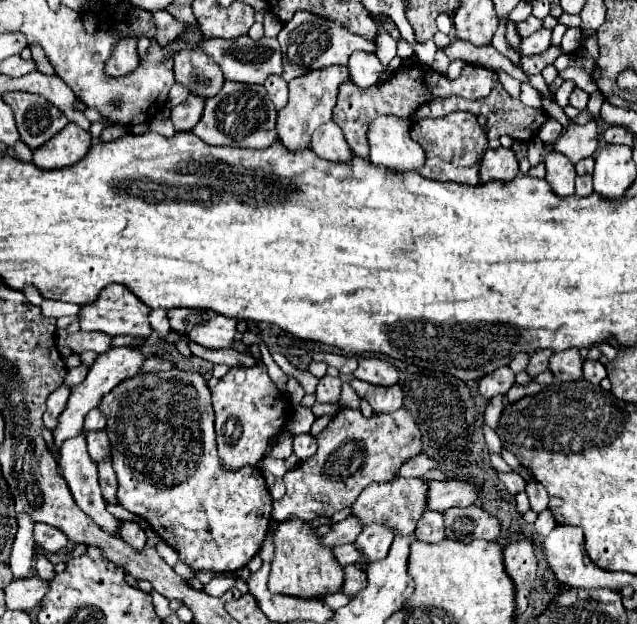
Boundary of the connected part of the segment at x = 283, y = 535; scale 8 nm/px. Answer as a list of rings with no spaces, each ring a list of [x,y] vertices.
[[[290,519],[278,523],[274,531],[274,561],[268,579],[268,589],[272,593],[294,595],[294,597],[322,597],[328,593],[336,593],[344,583],[344,571],[334,557],[332,547],[322,545],[322,539],[316,535],[316,529],[302,521]]]

